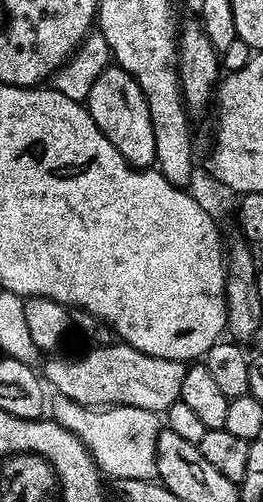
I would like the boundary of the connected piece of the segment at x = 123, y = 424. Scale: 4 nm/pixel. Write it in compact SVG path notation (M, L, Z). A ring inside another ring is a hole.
M57 394L51 400L51 416L60 427L68 430L69 435L84 442L85 451L91 453L106 477L118 480L152 480L156 477L157 435L163 427L162 421L157 421L160 420L158 413L122 404L88 408L69 396Z

